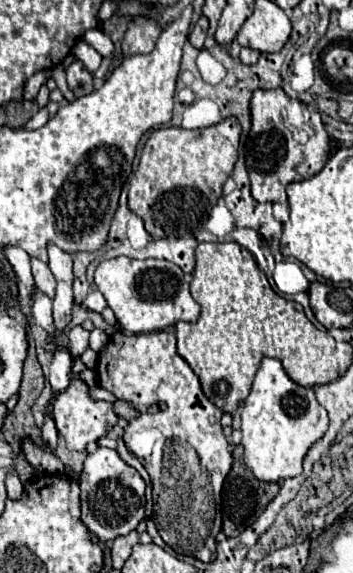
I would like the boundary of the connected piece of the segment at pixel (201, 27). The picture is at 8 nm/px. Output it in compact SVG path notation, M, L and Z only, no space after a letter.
M200 17L188 37L188 41L192 43L192 47L196 49L202 49L204 47L204 39L206 39L206 31L208 31L208 19L206 17Z

